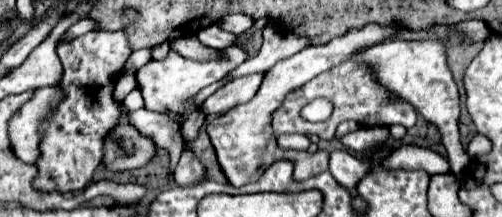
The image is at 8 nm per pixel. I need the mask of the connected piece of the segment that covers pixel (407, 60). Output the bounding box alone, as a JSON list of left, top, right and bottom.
[357,39,471,177]

